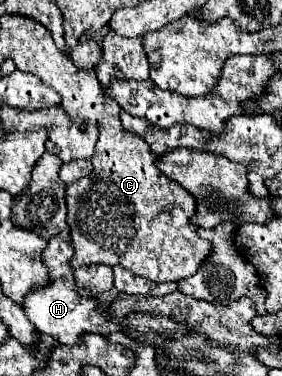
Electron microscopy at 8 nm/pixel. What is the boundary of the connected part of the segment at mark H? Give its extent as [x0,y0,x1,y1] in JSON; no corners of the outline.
[23,238,123,346]

